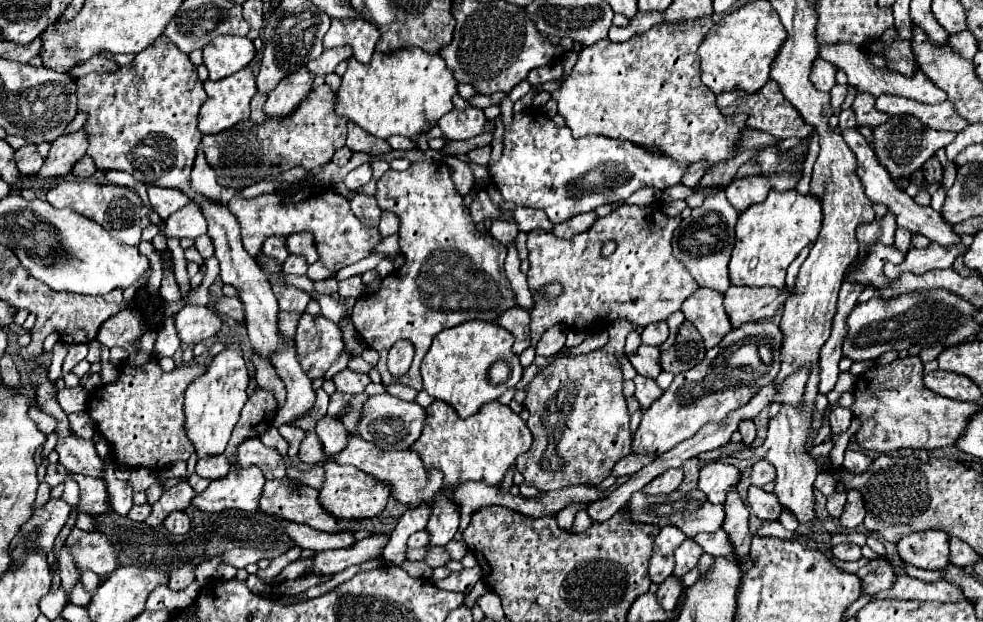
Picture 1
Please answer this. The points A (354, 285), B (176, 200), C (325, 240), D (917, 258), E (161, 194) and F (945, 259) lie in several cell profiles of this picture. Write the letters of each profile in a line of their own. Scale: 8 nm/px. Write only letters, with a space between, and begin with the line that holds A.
A
B E
C
D F

